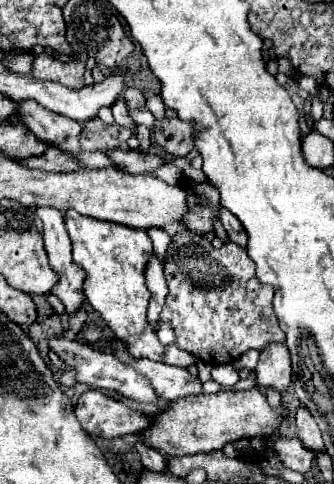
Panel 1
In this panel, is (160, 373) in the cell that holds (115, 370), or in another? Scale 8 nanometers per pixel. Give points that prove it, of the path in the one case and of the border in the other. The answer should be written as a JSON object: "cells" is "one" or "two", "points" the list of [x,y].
{"cells":"two","points":[[110,350],[124,364],[133,366],[137,371],[140,371],[140,374],[146,376],[152,383],[156,394],[163,401],[171,403]]}

